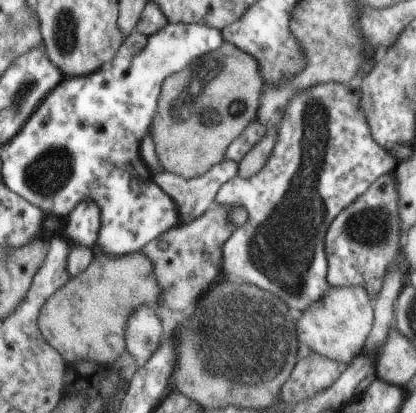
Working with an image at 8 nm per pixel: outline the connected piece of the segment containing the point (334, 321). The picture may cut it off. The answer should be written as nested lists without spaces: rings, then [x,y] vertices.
[[[364,286],[330,287],[318,302],[298,313],[296,330],[300,344],[306,344],[312,353],[320,353],[349,365],[360,354],[370,330],[375,326],[374,298]]]

